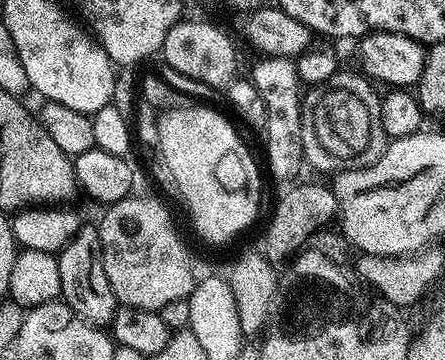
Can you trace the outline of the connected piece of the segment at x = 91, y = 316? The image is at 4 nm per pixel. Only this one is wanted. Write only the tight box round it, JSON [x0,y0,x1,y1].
[57,223,120,327]

